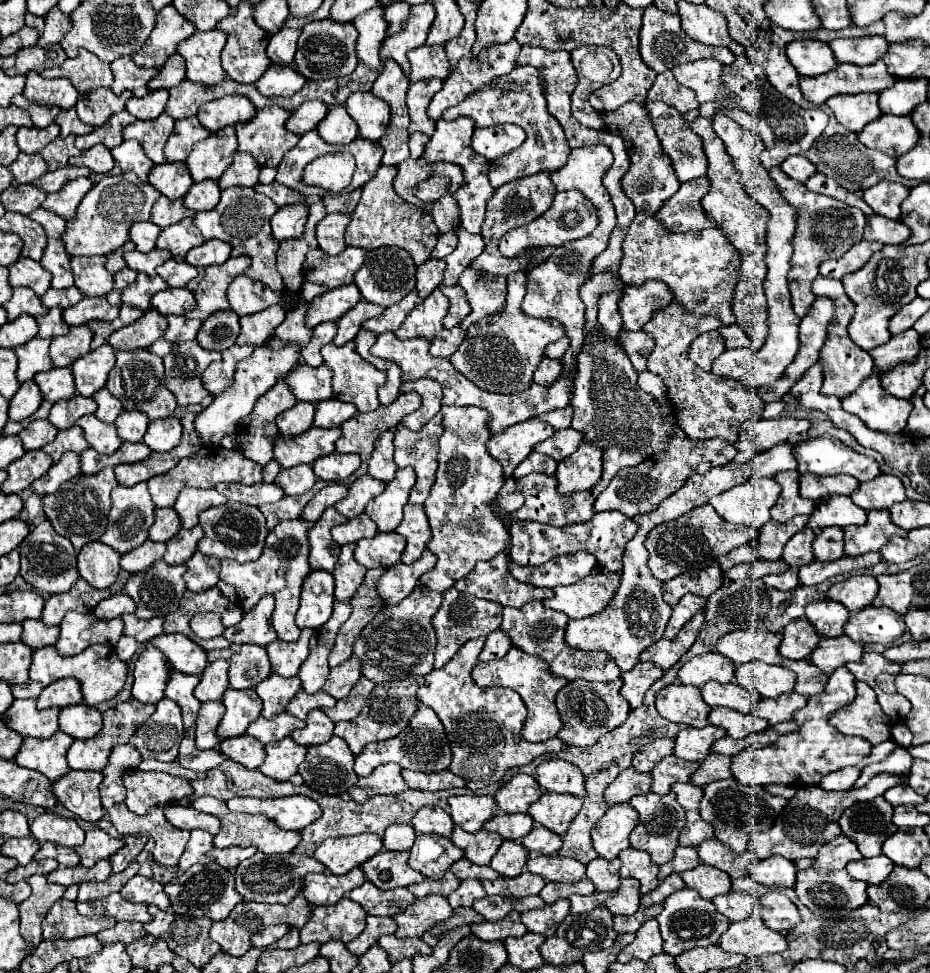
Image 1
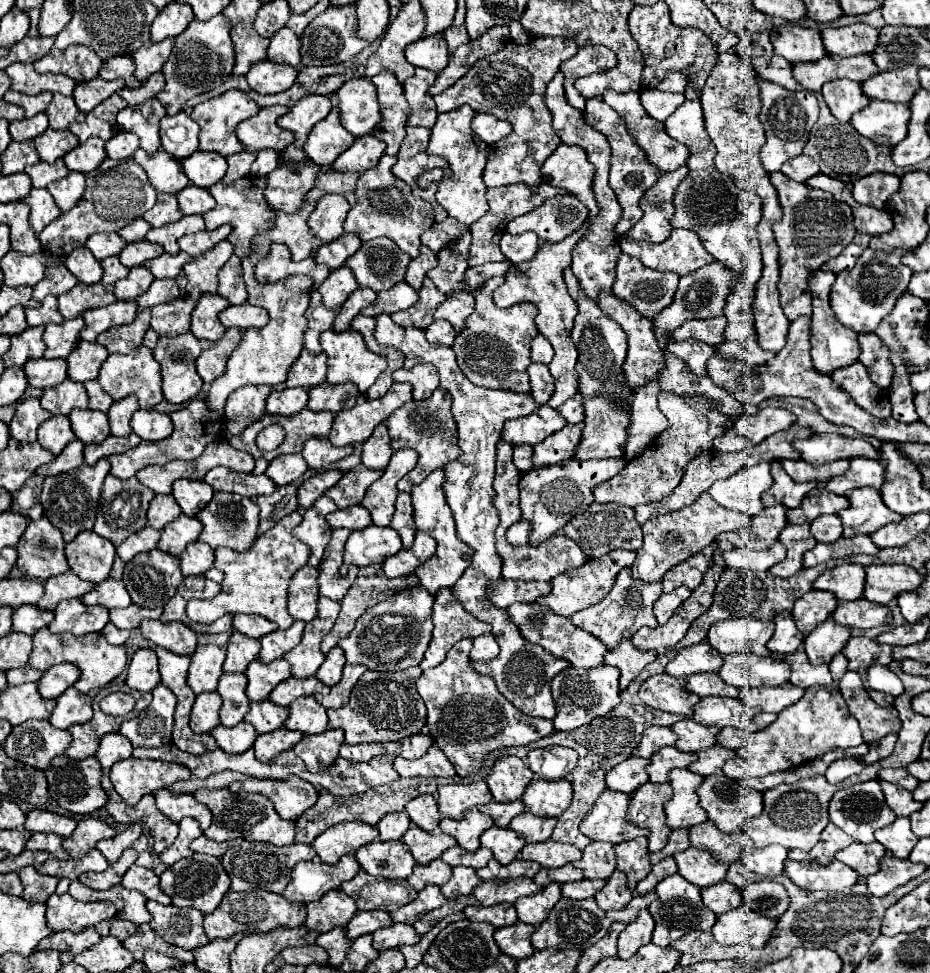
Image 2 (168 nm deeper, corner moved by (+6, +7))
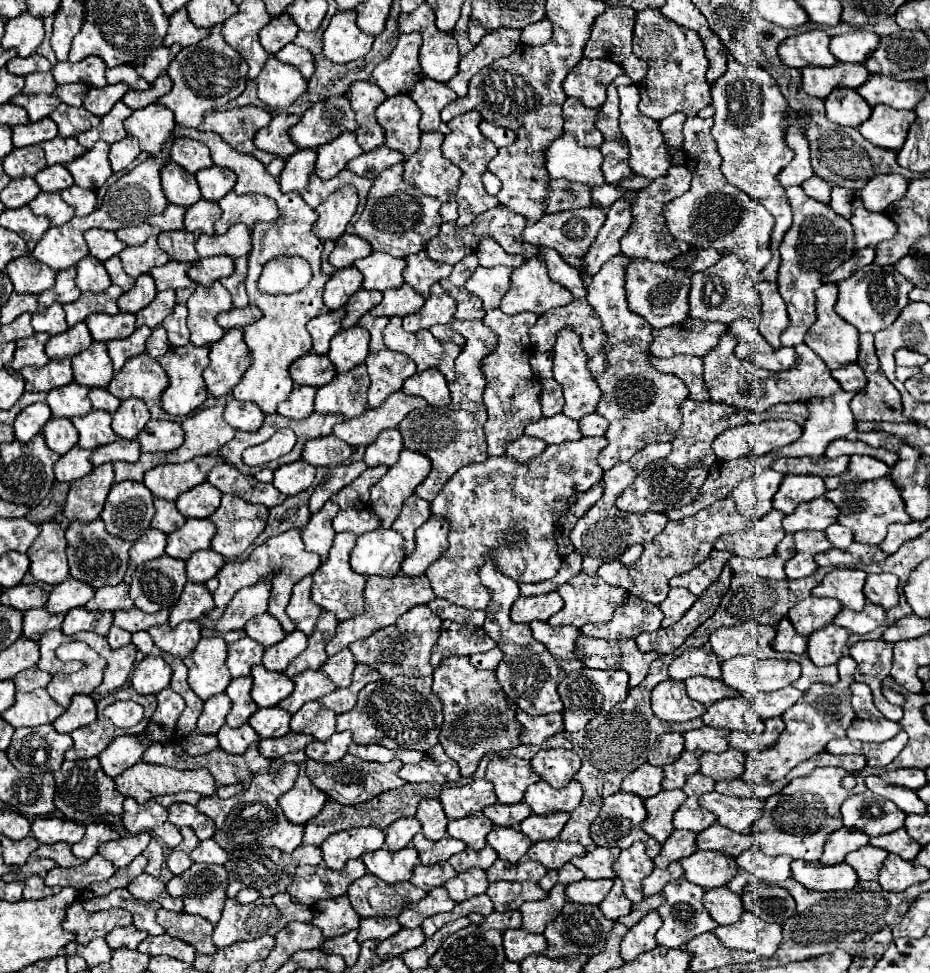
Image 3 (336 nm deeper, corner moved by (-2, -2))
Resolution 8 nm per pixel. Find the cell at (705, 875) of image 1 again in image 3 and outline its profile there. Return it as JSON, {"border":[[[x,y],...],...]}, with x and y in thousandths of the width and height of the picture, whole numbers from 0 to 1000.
{"border":[[[748,875],[731,887],[735,891],[735,901],[757,914],[778,912],[794,897],[789,883],[772,875]]]}

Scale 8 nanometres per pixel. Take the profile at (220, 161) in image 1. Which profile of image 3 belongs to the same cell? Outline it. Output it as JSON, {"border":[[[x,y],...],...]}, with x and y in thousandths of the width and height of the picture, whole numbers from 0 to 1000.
{"border":[[[232,170],[211,178],[211,184],[222,207],[237,207],[254,190],[254,178]]]}

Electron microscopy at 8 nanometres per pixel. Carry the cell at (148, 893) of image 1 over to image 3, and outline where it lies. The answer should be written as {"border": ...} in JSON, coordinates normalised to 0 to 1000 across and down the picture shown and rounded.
{"border":[[[153,897],[148,899],[140,910],[138,910],[138,916],[146,922],[146,924],[153,924],[153,926],[168,926],[172,928],[176,934],[183,934],[183,936],[196,936],[198,928],[191,924],[191,922],[183,922],[181,916],[178,916],[178,910],[159,899],[159,897]]]}

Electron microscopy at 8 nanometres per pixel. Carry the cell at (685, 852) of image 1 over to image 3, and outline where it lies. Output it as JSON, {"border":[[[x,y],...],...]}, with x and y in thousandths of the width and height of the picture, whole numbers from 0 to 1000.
{"border":[[[725,852],[718,860],[718,864],[714,864],[710,879],[703,883],[705,891],[714,893],[718,891],[723,885],[731,885],[740,879],[748,877],[748,858],[742,854],[729,854]]]}

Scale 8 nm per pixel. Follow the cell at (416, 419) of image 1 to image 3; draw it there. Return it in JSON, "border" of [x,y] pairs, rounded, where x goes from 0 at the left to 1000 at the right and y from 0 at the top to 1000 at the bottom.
{"border":[[[458,379],[456,383],[447,383],[434,392],[432,402],[437,406],[449,406],[460,412],[465,418],[477,418],[484,412],[484,400],[480,387],[473,379]]]}

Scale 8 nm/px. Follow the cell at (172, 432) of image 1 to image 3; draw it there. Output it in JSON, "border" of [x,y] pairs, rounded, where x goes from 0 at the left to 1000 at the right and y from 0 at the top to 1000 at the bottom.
{"border":[[[161,431],[159,437],[148,445],[151,464],[187,464],[198,455],[198,441],[189,433]]]}

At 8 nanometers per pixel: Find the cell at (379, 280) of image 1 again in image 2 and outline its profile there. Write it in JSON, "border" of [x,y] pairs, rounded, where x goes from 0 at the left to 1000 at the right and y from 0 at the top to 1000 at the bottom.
{"border":[[[400,245],[389,249],[387,257],[372,267],[389,296],[402,300],[417,298],[434,288],[441,263],[432,259],[419,245]]]}

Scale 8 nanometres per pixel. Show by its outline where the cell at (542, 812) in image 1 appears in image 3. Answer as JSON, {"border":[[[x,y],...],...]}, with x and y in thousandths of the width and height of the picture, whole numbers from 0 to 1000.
{"border":[[[578,803],[566,811],[563,823],[570,827],[574,836],[594,836],[594,834],[615,834],[624,827],[626,807],[622,803],[613,803],[604,811],[591,809],[587,803]]]}

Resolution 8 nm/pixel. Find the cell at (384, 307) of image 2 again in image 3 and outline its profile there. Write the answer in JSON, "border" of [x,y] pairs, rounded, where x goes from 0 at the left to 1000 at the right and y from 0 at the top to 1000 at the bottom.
{"border":[[[432,293],[430,297],[417,297],[413,299],[413,307],[409,313],[400,316],[400,326],[437,326],[441,322],[452,320],[456,313],[456,305],[443,297],[441,293]]]}

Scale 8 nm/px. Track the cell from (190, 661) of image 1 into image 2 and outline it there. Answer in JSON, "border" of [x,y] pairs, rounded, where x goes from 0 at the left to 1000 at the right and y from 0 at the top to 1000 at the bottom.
{"border":[[[155,637],[151,641],[151,650],[166,664],[178,666],[181,670],[189,670],[194,674],[206,674],[211,668],[211,652],[196,639],[172,639],[172,637]]]}

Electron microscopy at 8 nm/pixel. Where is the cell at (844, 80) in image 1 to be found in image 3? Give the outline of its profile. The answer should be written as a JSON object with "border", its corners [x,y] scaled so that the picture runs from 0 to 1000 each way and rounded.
{"border":[[[899,65],[895,69],[865,69],[862,73],[862,91],[880,102],[888,102],[890,96],[899,89],[923,91],[931,81],[933,73],[925,65]]]}

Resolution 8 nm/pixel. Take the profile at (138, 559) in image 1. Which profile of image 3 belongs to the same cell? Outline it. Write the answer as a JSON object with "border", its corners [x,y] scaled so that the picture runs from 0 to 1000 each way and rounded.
{"border":[[[159,544],[155,550],[151,550],[151,554],[142,560],[140,564],[140,575],[146,581],[153,581],[161,575],[168,575],[172,570],[176,570],[176,562],[178,562],[178,550],[174,546],[168,544]]]}

